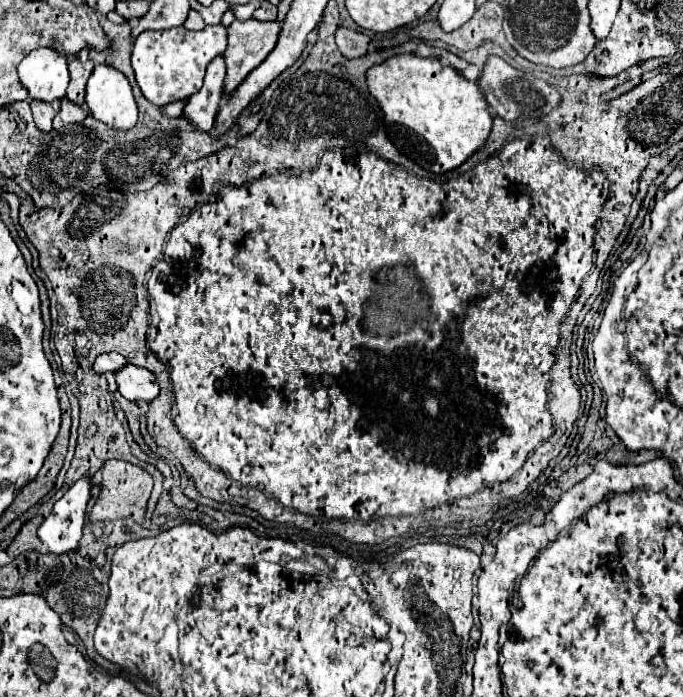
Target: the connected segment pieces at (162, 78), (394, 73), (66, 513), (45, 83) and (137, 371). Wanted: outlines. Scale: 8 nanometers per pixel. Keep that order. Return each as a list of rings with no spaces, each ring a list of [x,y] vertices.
[[[206,25],[202,31],[188,31],[184,27],[170,31],[142,31],[134,39],[132,67],[136,81],[146,99],[158,107],[172,101],[186,99],[202,87],[208,63],[226,49],[226,27]]]
[[[412,53],[394,55],[380,65],[372,65],[366,71],[366,83],[384,113],[388,139],[396,145],[402,155],[432,173],[446,173],[462,165],[476,149],[484,145],[490,133],[492,113],[488,111],[488,103],[480,93],[478,85],[462,77],[454,67],[440,67],[438,59],[418,57]]]
[[[82,477],[66,491],[60,501],[56,501],[52,513],[38,529],[38,537],[50,553],[66,553],[78,549],[78,541],[82,539],[86,505],[90,497],[92,479]]]
[[[54,47],[34,49],[18,65],[20,83],[28,89],[28,99],[54,101],[66,95],[70,83],[68,57]]]
[[[126,363],[120,371],[114,373],[116,383],[118,383],[118,391],[130,399],[130,401],[152,401],[154,397],[158,397],[158,383],[152,371]]]

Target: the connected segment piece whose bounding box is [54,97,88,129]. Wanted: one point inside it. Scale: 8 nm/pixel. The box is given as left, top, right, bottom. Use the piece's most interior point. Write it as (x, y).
(69, 113)

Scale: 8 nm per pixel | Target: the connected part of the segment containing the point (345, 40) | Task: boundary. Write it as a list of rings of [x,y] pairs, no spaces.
[[[346,27],[336,29],[336,45],[344,57],[362,57],[368,51],[368,43],[370,37],[364,33]]]

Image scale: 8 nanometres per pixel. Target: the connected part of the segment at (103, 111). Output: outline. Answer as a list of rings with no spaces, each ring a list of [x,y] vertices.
[[[108,63],[94,67],[86,87],[88,111],[114,129],[130,129],[138,121],[138,105],[128,77]]]

